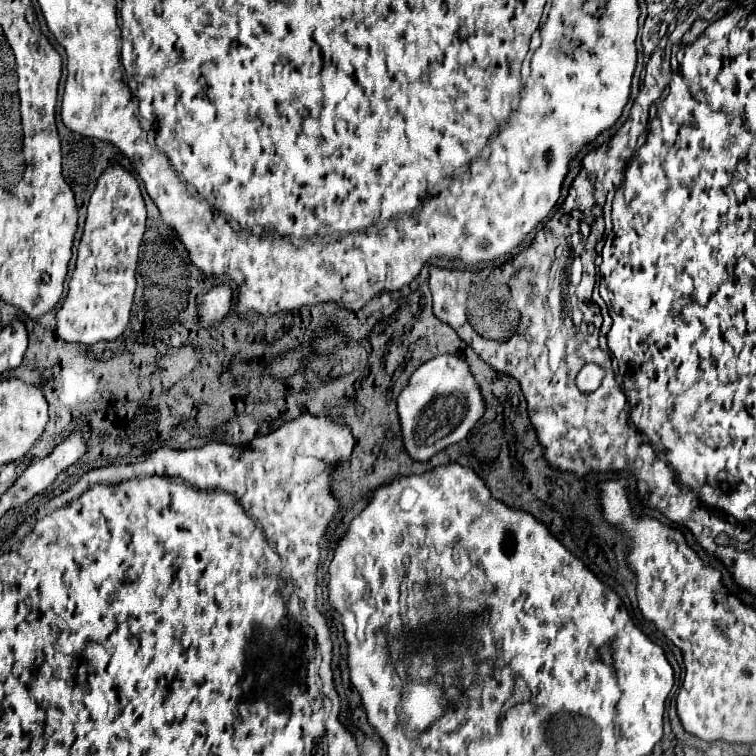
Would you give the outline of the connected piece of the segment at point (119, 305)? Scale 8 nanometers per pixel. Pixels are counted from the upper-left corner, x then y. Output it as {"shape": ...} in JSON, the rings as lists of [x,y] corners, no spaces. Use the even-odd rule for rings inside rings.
{"shape":[[[120,163],[106,167],[88,203],[88,219],[78,245],[76,269],[68,283],[68,295],[56,311],[56,331],[64,341],[92,345],[96,341],[112,341],[122,335],[130,319],[138,251],[144,229],[146,205],[140,181]]]}

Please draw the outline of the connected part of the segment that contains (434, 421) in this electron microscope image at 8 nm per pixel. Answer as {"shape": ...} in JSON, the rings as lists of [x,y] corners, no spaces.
{"shape":[[[442,353],[422,363],[398,397],[398,415],[404,447],[416,461],[428,461],[434,453],[462,441],[484,415],[486,403],[470,365],[460,353]]]}

